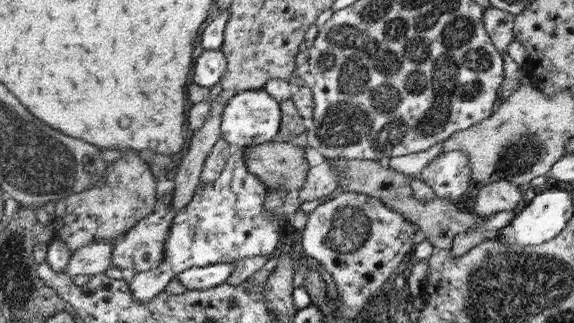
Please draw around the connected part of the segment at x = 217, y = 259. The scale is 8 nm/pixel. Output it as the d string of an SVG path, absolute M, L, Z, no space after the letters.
M234 148L221 176L213 183L197 186L192 200L176 213L168 237L164 239L164 257L160 266L137 272L129 283L140 303L147 303L165 291L173 277L189 268L232 263L244 257L273 253L279 243L281 215L264 209L269 187L248 168L247 155L251 148Z

